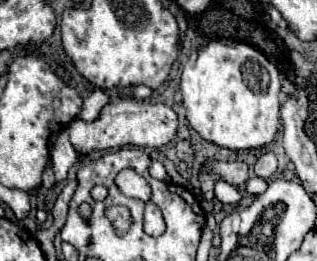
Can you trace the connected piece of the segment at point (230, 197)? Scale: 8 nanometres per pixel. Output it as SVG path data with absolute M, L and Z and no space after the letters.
M224 180L216 182L214 192L216 192L216 198L218 198L222 204L236 204L236 202L240 202L240 198L242 198L240 192L238 192L238 188L232 186L232 184L228 184L228 182L224 182Z

